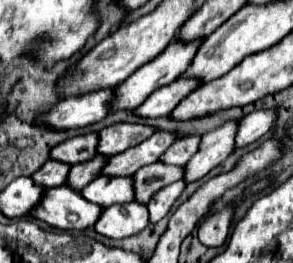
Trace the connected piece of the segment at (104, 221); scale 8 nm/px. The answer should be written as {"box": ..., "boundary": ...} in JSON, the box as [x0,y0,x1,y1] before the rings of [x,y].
{"box":[94,203,148,239],"boundary":[[[128,203],[128,205],[112,205],[102,209],[94,231],[108,237],[108,239],[124,239],[130,235],[140,233],[148,225],[148,209],[142,203]]]}

